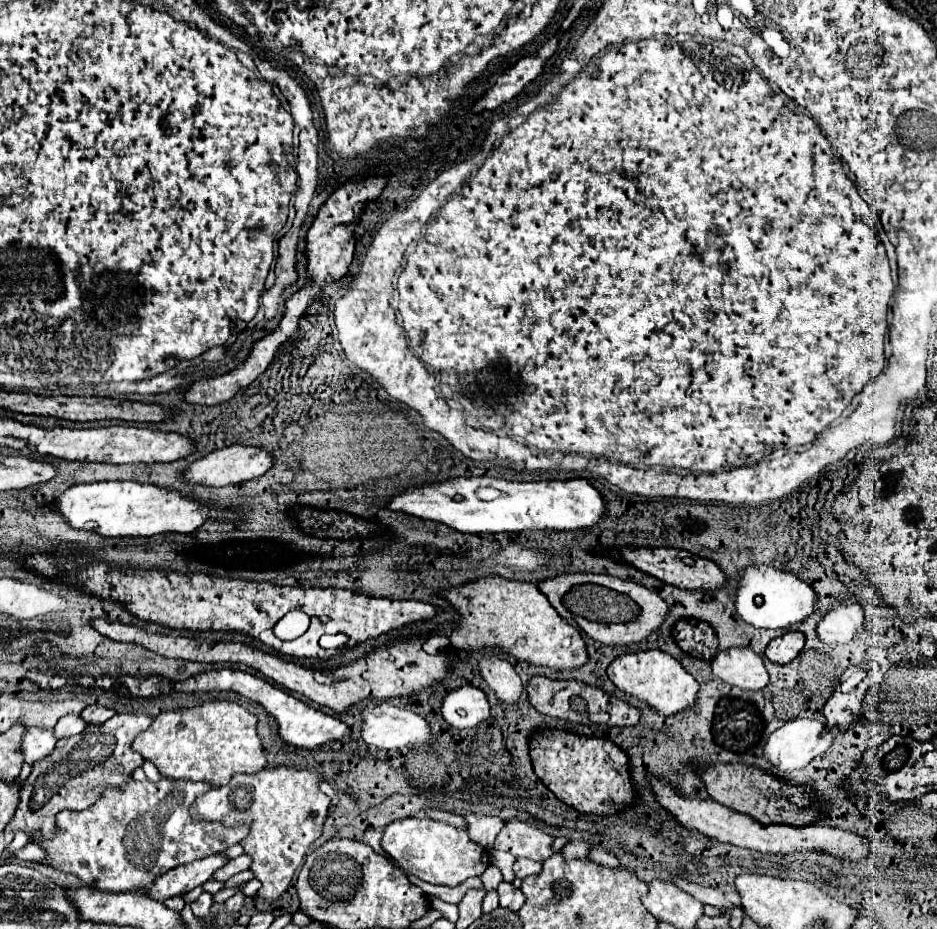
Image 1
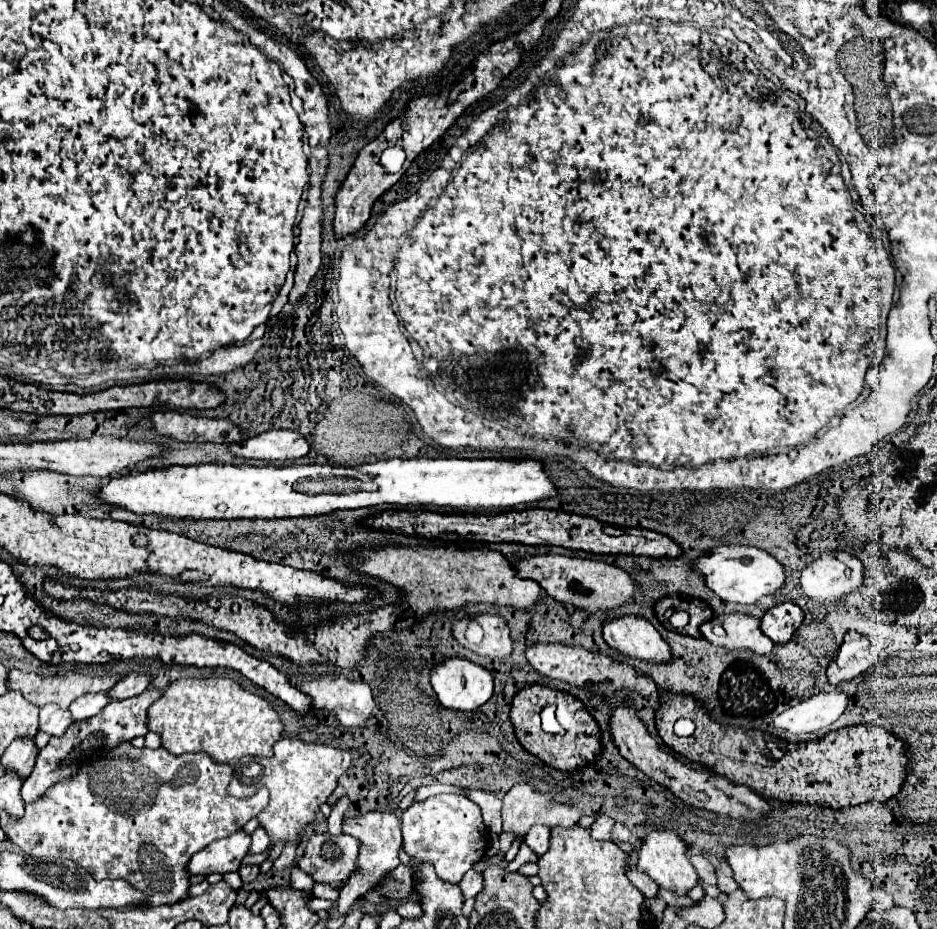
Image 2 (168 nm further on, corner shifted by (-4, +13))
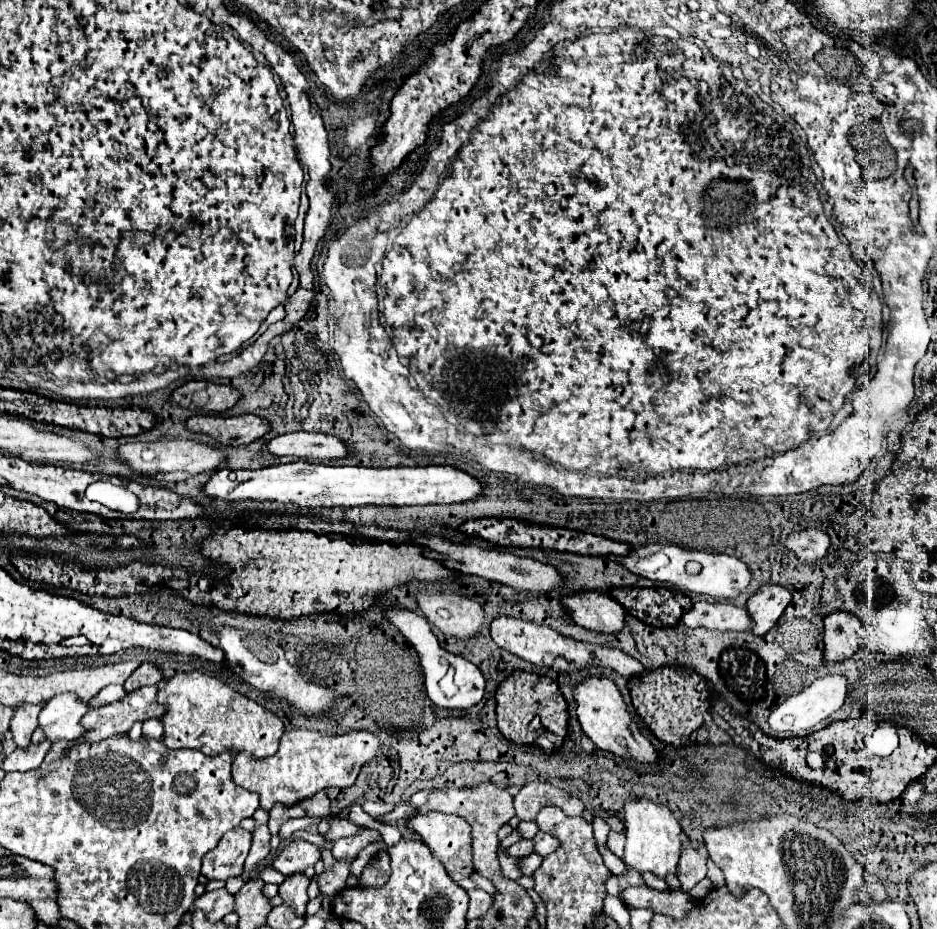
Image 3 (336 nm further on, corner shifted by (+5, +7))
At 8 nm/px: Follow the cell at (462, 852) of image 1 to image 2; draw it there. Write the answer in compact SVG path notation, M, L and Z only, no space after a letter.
M437 795L413 803L403 811L401 829L405 853L423 863L431 863L437 877L447 883L459 883L473 863L485 857L489 841L489 831L483 825L479 805L461 795Z

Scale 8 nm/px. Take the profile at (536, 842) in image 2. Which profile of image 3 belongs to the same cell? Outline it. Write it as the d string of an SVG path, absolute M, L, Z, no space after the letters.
M538 831L536 837L534 837L534 847L536 847L536 853L540 853L540 855L546 857L546 855L550 855L552 851L556 851L560 847L560 841L554 835Z

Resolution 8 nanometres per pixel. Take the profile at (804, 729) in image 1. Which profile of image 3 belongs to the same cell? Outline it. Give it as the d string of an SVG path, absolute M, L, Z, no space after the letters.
M830 673L824 677L814 679L810 685L806 685L800 693L790 695L784 699L784 703L780 703L772 713L770 713L770 727L776 733L784 733L784 731L800 731L800 729L814 729L814 725L818 723L818 719L826 719L830 717L834 711L840 709L840 705L844 703L846 697L846 677L838 675L838 673Z

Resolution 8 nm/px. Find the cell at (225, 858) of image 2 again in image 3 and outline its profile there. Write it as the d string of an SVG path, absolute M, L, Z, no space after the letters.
M242 827L230 829L220 839L220 843L212 851L208 851L208 855L204 855L202 875L206 879L224 879L224 881L242 875L242 867L250 851L250 845L252 845L250 831Z

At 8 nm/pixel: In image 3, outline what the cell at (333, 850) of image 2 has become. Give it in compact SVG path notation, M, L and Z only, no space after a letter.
M294 839L280 853L272 857L270 865L282 875L292 875L298 871L306 871L306 867L312 867L318 859L320 859L320 851L316 845L304 839Z

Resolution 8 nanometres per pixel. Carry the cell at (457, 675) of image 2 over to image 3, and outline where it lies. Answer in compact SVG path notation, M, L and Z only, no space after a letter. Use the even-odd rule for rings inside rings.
M388 607L384 611L384 615L416 647L416 651L420 655L420 665L422 665L424 677L426 677L426 691L428 691L428 697L434 705L444 707L444 709L468 709L482 699L482 695L484 695L484 675L482 675L482 671L474 663L444 651L438 645L438 639L434 637L434 633L430 631L430 623L424 617L416 615L414 611L402 609L402 607ZM455 671L456 684L454 682Z

